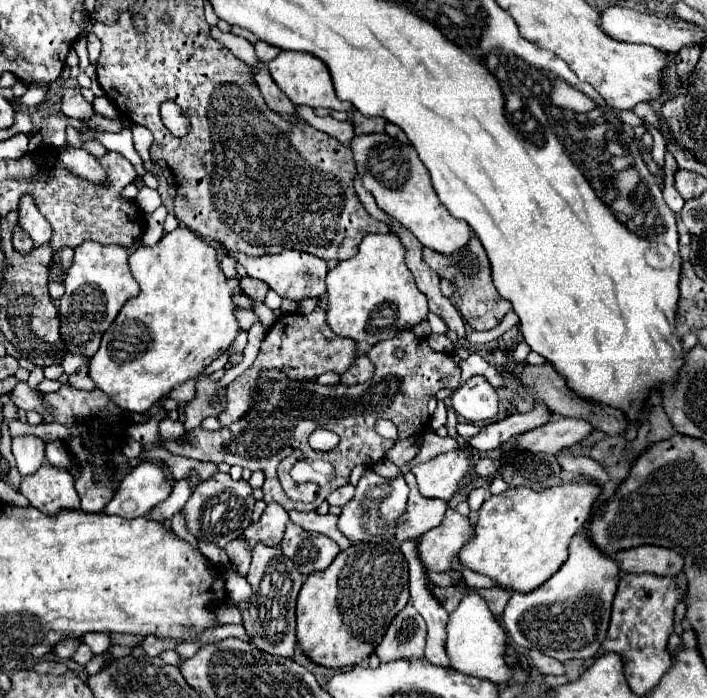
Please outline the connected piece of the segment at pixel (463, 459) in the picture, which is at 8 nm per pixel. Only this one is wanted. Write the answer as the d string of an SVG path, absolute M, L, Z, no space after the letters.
M464 449L442 453L428 463L414 465L410 471L418 479L420 493L428 499L448 501L468 475L470 455Z

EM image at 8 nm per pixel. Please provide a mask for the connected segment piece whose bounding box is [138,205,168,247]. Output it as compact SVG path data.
M158 207L154 213L150 213L144 221L144 235L140 237L140 243L138 245L144 245L144 247L152 247L156 245L162 235L164 235L164 217L166 217L166 207Z

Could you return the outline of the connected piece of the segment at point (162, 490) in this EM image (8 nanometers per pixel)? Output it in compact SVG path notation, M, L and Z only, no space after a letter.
M144 461L122 479L120 489L114 493L104 511L124 519L144 517L150 509L168 499L172 487L172 479L166 477L156 461Z

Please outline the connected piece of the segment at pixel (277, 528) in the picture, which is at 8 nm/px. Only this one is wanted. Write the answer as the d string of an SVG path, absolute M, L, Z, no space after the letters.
M270 503L260 521L252 523L240 537L246 541L250 549L254 547L254 543L264 543L268 547L280 545L286 523L288 523L288 513L280 505Z

